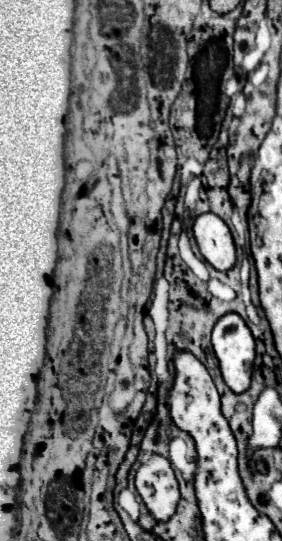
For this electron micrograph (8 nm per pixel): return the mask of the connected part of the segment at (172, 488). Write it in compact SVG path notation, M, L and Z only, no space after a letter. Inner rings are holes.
M154 454L136 472L136 490L156 520L170 520L180 500L178 480L168 458Z

